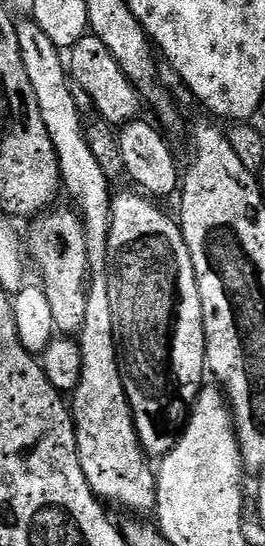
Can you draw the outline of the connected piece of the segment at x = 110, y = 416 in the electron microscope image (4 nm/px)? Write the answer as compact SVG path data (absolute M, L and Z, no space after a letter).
M23 19L17 29L24 70L28 70L28 82L32 82L32 90L36 94L40 118L44 118L48 138L52 138L52 146L56 150L65 193L74 198L72 204L82 217L84 236L88 242L88 307L84 326L76 337L82 347L82 373L78 387L72 393L72 419L80 466L84 470L88 486L99 500L111 500L112 503L127 508L130 514L153 513L158 503L156 472L151 457L142 449L142 443L136 434L134 415L118 365L118 347L112 326L112 302L108 298L110 272L106 269L106 263L108 234L112 226L112 182L106 177L104 170L100 170L100 162L96 162L86 141L84 117L80 110L76 110L75 99L69 89L72 80L63 53L33 19Z

